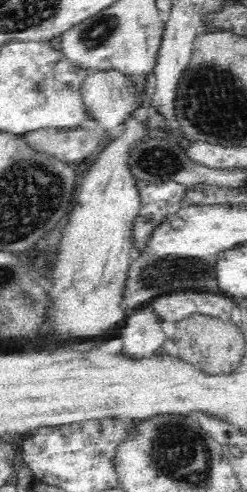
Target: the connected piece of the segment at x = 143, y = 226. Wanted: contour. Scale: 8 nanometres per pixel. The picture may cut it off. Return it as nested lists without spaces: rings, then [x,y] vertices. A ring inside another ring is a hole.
[[[173,179],[164,181],[139,181],[141,208],[134,222],[134,249],[138,253],[150,231],[169,213],[176,212],[181,205],[186,186]]]

